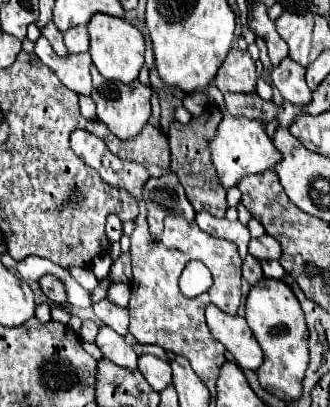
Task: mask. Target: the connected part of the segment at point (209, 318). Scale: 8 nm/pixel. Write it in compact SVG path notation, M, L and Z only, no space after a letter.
M210 304L206 308L206 324L212 336L222 342L228 352L234 354L236 364L242 370L256 370L262 364L264 352L244 318L224 314L218 306Z

